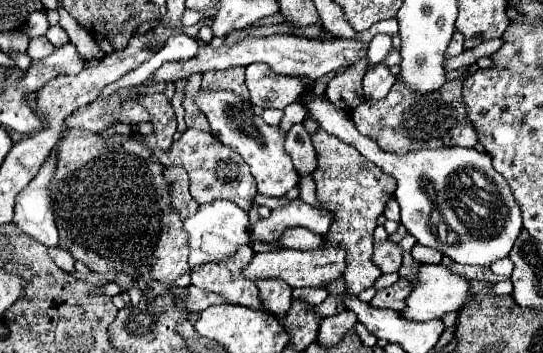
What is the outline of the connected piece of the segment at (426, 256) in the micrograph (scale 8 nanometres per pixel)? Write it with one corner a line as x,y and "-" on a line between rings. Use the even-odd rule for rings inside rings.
415,244
413,250
411,250
411,254
413,254
413,258
415,258
417,262
421,262
421,264
425,264
425,262
435,264
435,262
441,262
441,258
443,258
441,252
437,252
437,250
433,250
433,248
427,248
427,246
421,246
421,244

